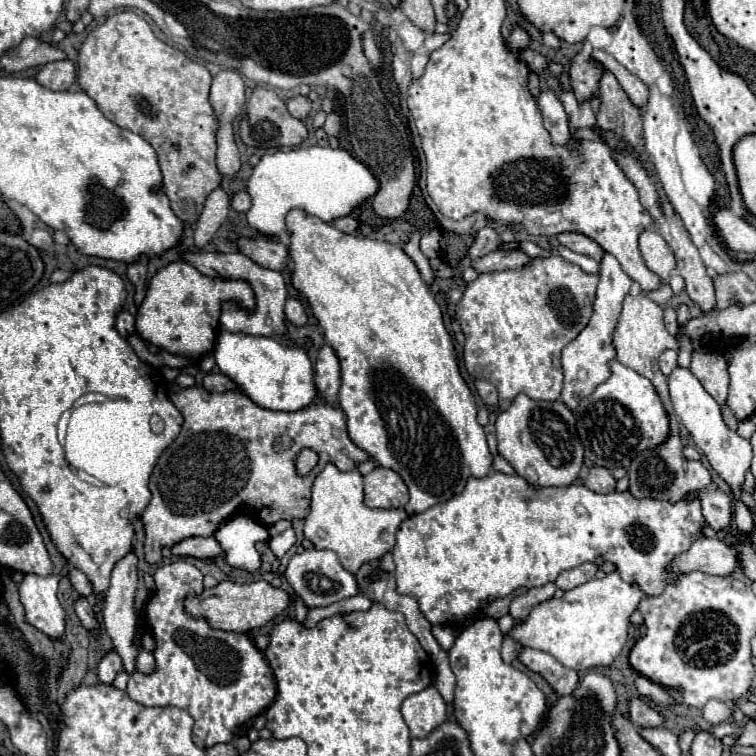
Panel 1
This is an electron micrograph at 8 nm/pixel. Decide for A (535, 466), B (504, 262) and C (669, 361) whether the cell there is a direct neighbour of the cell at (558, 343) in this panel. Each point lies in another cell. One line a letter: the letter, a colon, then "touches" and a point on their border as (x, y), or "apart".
A: touches (530, 398)
B: touches (507, 269)
C: apart

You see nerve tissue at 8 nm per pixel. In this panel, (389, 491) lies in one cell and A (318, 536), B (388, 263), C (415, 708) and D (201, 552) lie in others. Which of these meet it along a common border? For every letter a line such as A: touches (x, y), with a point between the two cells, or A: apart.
A: touches (371, 506)
B: touches (401, 479)
C: apart
D: apart

